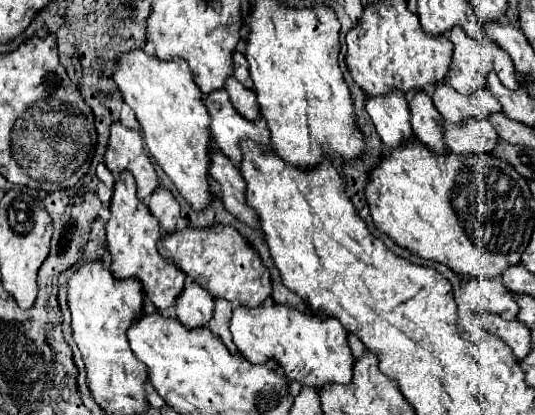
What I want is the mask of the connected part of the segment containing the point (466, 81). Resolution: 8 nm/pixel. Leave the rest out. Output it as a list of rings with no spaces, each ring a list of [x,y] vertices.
[[[450,29],[450,41],[454,43],[454,55],[452,55],[452,63],[450,63],[450,73],[448,73],[448,83],[464,95],[476,93],[486,85],[486,77],[488,71],[496,71],[500,81],[508,87],[514,89],[518,87],[516,81],[516,69],[510,61],[510,55],[496,43],[492,43],[490,39],[486,39],[484,43],[474,41],[474,37],[466,37],[466,33],[462,33],[462,29]]]

